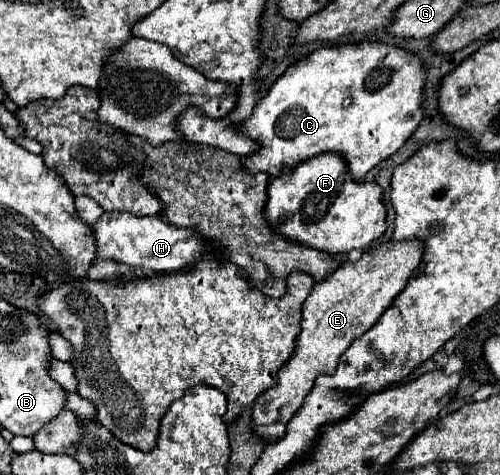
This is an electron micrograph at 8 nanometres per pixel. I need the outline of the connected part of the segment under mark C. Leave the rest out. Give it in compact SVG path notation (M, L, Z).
M382 41L320 47L314 53L302 57L296 65L288 67L286 73L258 101L252 117L242 123L240 131L260 141L260 149L250 157L242 157L242 165L250 173L268 173L278 177L286 167L294 169L304 159L334 151L348 161L350 175L360 181L372 167L394 155L418 129L420 121L424 119L422 103L426 77L426 65L416 53Z

